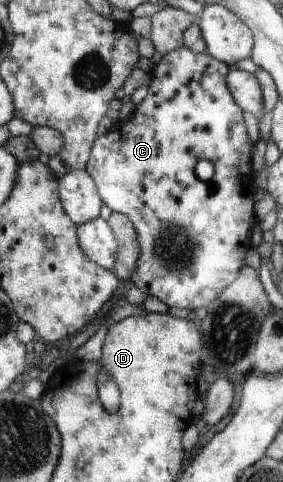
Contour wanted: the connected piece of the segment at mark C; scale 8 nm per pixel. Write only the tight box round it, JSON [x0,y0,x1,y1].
[86,47,257,310]

